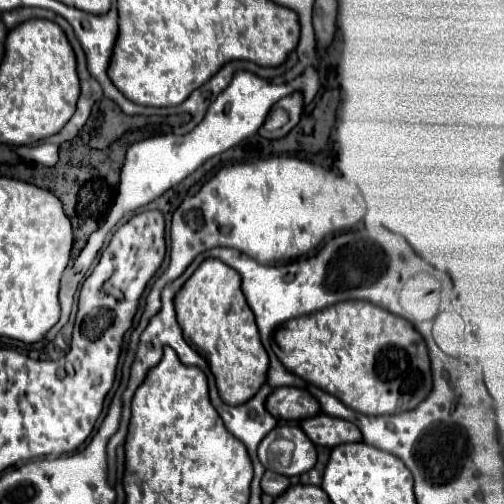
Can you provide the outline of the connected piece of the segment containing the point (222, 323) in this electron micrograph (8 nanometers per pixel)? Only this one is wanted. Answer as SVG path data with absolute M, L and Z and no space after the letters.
M205 259L195 269L195 273L185 281L185 285L179 289L179 293L175 295L175 313L177 313L177 321L183 329L183 337L189 343L193 343L205 359L209 359L209 367L211 367L211 373L213 373L215 383L217 383L219 397L227 405L241 405L247 399L251 399L257 393L257 389L265 383L269 357L267 357L267 353L259 341L255 315L249 313L249 305L241 293L239 273L231 267L227 267L219 259Z

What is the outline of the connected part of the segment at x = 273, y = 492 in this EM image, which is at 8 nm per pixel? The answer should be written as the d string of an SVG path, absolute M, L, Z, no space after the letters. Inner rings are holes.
M265 471L263 473L263 479L261 479L261 489L263 493L271 495L271 497L277 497L281 495L285 489L289 487L289 479L285 475L279 475L279 473L273 473L273 471Z

